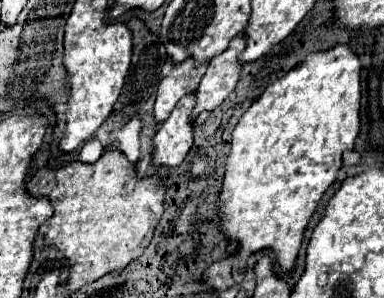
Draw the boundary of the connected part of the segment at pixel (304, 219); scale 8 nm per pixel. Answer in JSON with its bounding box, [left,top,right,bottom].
[219,45,361,274]

